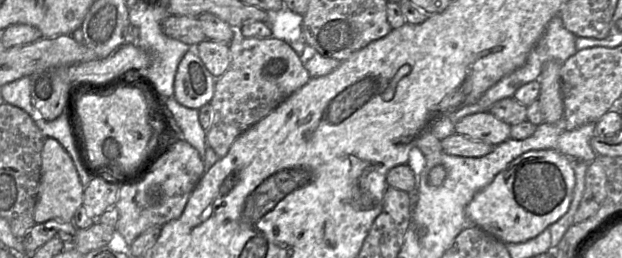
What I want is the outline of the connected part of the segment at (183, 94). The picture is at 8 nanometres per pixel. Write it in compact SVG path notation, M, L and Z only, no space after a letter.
M197 45L190 46L176 71L174 97L181 105L199 110L213 98L216 78L198 56Z

